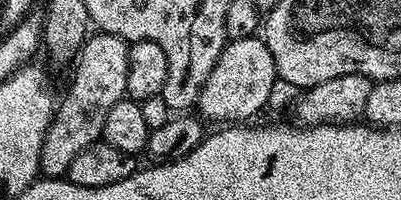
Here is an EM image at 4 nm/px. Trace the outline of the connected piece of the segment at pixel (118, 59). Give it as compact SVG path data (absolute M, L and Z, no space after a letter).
M100 31L86 39L73 62L74 74L70 77L70 86L57 102L54 118L44 135L44 147L40 147L40 173L43 178L65 178L68 167L72 167L72 159L76 159L84 147L92 147L92 143L102 140L108 111L126 97L129 54L130 45L122 37Z

